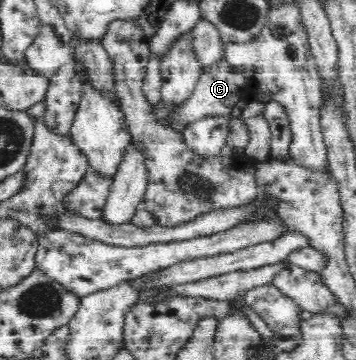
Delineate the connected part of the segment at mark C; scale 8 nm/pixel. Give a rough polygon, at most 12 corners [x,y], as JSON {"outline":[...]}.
{"outline":[[225,59],[203,67],[175,109],[182,133],[204,117],[231,115],[246,78]]}

